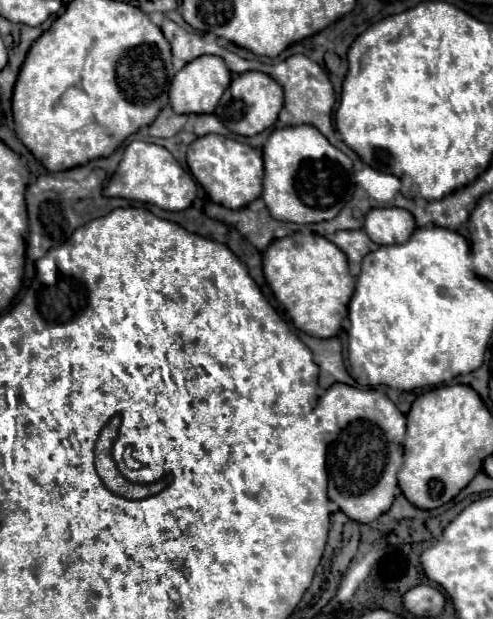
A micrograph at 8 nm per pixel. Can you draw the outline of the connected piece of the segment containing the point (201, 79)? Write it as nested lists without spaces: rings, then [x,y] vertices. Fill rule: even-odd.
[[[208,55],[208,57],[198,57],[196,61],[186,63],[176,77],[172,79],[170,85],[170,105],[176,113],[214,113],[224,89],[230,85],[230,71],[224,65],[222,57]]]

